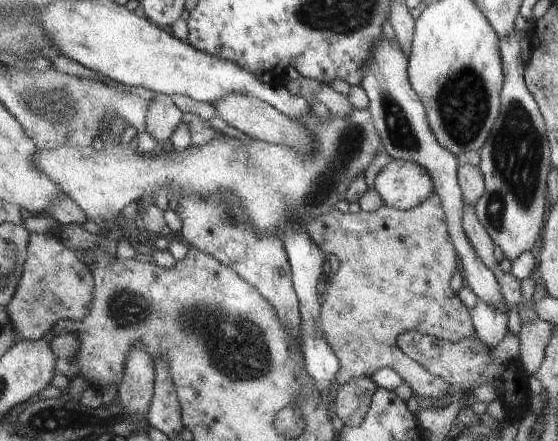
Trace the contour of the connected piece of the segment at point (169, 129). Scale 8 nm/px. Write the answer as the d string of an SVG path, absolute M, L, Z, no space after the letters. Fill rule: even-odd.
M155 92L154 98L149 100L147 114L147 132L156 139L158 144L167 142L182 124L184 114L172 102L170 95Z

